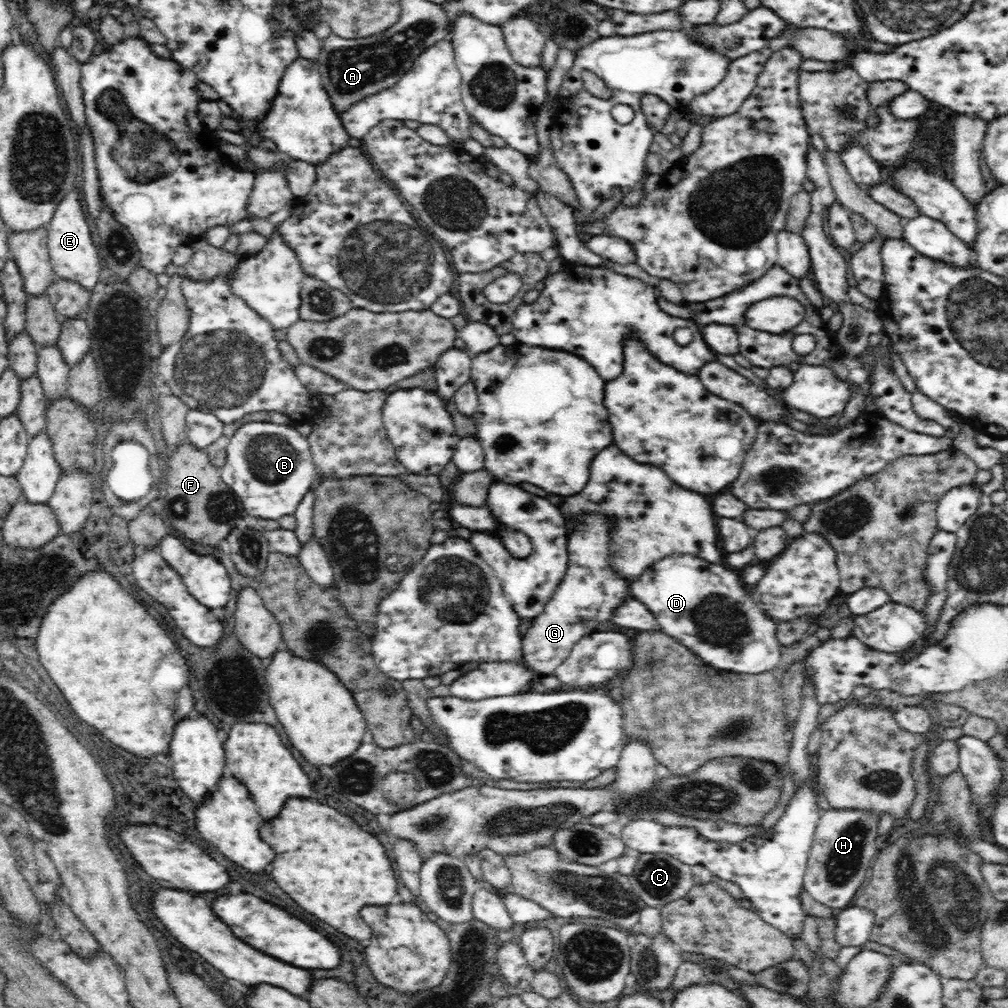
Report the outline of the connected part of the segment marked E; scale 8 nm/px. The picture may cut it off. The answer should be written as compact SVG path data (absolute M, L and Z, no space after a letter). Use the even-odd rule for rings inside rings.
M72 191L58 203L47 230L50 262L58 278L73 279L74 282L81 283L82 286L91 291L98 284L102 268L100 268L100 258L98 258L96 246L92 242L90 228L86 224L82 202L80 202L78 194Z

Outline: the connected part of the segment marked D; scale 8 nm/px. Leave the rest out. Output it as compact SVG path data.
M672 557L658 562L634 577L634 599L639 600L654 614L664 635L674 637L680 644L695 652L700 660L715 670L760 674L780 664L782 644L778 639L779 622L763 612L755 600L751 587L744 584L736 570L725 565L710 565L699 558Z

